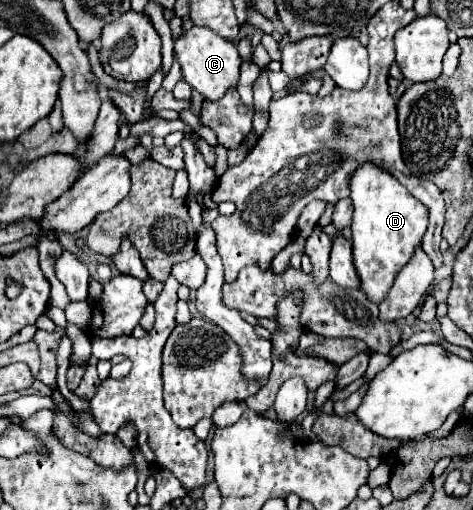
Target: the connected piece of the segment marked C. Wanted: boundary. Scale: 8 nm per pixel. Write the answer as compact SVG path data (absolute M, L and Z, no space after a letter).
M193 26L189 32L185 32L175 40L175 58L181 66L183 80L187 80L187 84L193 86L207 100L219 100L229 88L237 86L241 56L235 44L217 36L205 26L203 28Z

